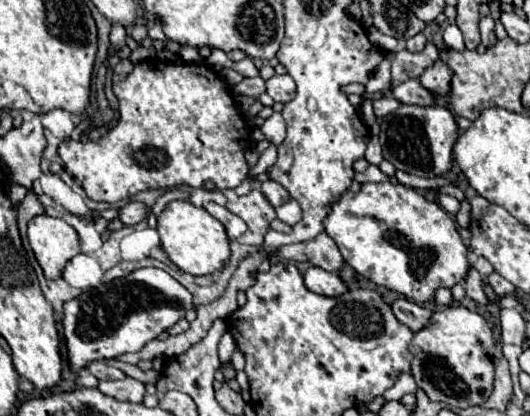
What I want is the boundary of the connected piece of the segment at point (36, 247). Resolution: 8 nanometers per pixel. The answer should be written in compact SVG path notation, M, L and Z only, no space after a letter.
M47 214L35 216L29 222L27 238L47 280L59 278L65 264L81 252L75 228L61 218L51 218Z

